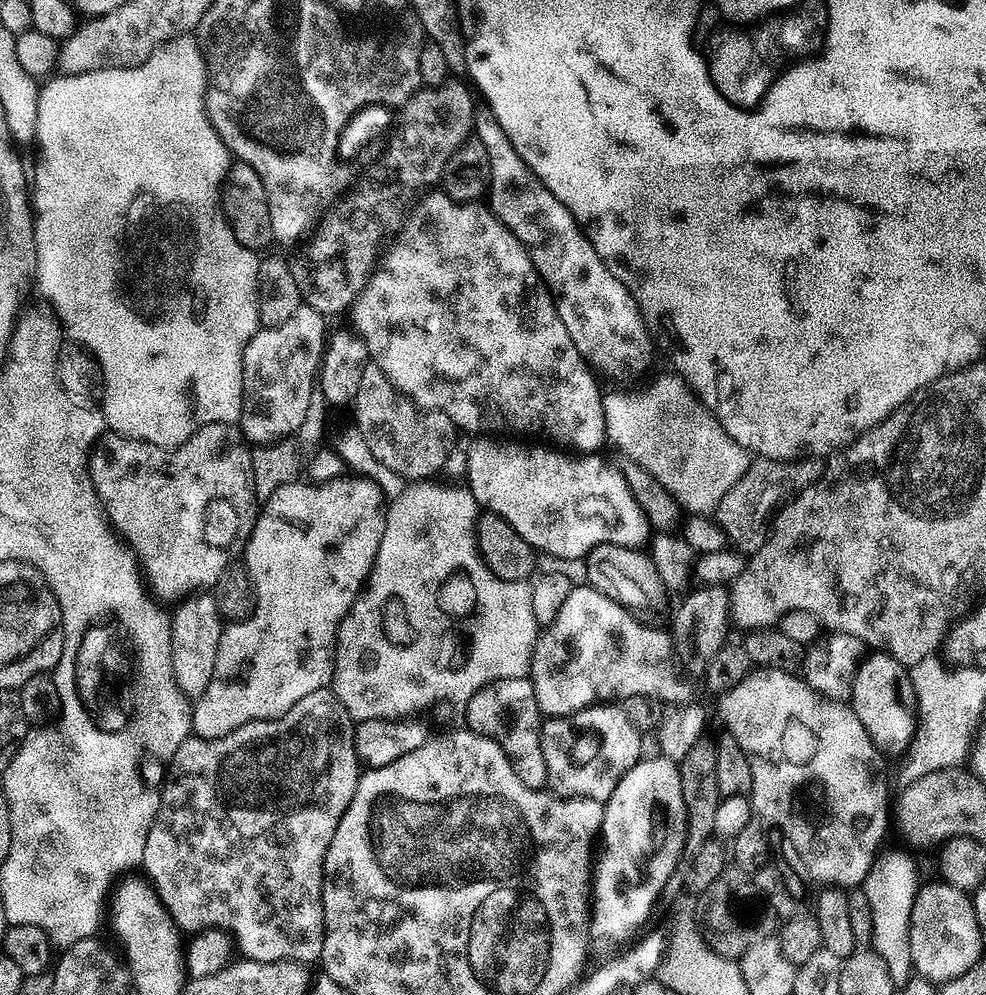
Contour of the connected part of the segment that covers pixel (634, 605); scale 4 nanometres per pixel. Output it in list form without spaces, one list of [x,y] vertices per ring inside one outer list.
[[[600,544],[586,557],[588,566],[587,583],[612,600],[617,600],[639,624],[651,628],[664,628],[670,620],[667,586],[658,578],[654,562],[647,551],[613,544]]]

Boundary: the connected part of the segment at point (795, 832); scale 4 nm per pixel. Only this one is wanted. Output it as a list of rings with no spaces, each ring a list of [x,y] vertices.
[[[756,668],[749,672],[746,678],[742,678],[742,682],[738,682],[738,686],[734,686],[734,690],[723,693],[719,700],[720,716],[724,719],[725,726],[728,727],[725,728],[727,735],[732,736],[738,742],[738,746],[742,746],[742,750],[750,762],[750,774],[752,775],[750,801],[755,815],[771,825],[773,829],[775,829],[774,827],[780,828],[781,834],[788,839],[789,846],[796,851],[801,866],[808,871],[809,878],[817,880],[820,886],[852,890],[863,885],[870,866],[876,861],[876,857],[881,851],[880,843],[884,840],[884,831],[890,828],[889,819],[888,822],[886,820],[886,804],[888,802],[889,805],[890,792],[888,796],[887,790],[876,781],[876,776],[872,773],[871,766],[868,765],[878,759],[878,753],[876,747],[870,742],[866,730],[858,722],[856,715],[852,713],[851,707],[847,703],[828,700],[822,694],[818,694],[799,675],[769,668]]]

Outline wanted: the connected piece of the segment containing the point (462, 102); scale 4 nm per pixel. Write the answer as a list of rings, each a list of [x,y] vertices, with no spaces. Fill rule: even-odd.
[[[448,78],[436,87],[424,86],[413,93],[399,109],[400,116],[398,112],[390,136],[392,141],[383,149],[387,168],[396,170],[408,184],[418,184],[422,190],[428,188],[424,180],[436,184],[443,177],[446,162],[450,162],[454,150],[466,143],[474,132],[477,105],[472,104],[473,89],[456,80],[459,79]]]

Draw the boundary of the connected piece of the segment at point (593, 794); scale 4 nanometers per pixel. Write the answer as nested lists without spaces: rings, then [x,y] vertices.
[[[601,702],[573,716],[553,716],[540,725],[540,746],[545,759],[547,787],[561,798],[585,796],[607,802],[614,786],[642,758],[642,734],[626,718],[623,707]]]

